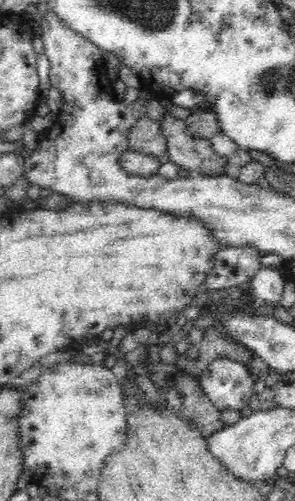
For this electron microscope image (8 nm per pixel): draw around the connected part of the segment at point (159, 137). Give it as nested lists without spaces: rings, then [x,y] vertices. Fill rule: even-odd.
[[[151,118],[137,119],[130,130],[131,151],[160,157],[167,152],[167,137],[161,132],[160,121]]]

